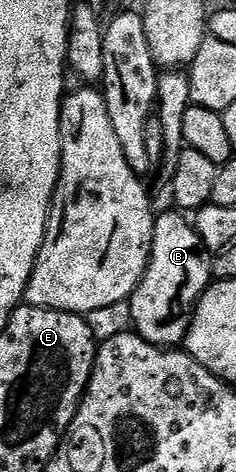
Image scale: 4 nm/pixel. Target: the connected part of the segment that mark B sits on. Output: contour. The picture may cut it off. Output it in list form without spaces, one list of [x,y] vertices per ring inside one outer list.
[[[179,212],[160,213],[156,217],[151,259],[145,276],[129,299],[134,333],[160,348],[179,348],[186,343],[191,316],[213,281],[212,255],[194,225],[182,217],[186,218]]]

